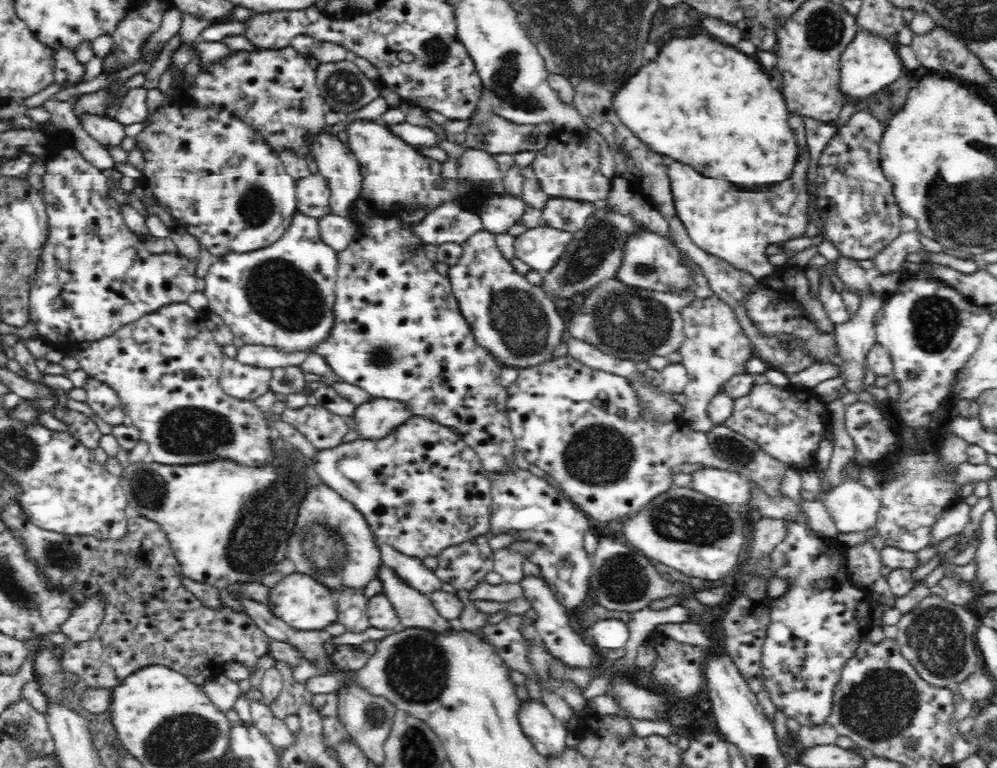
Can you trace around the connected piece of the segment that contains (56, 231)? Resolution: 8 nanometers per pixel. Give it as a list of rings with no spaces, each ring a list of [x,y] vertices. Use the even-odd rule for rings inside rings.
[[[69,140],[55,146],[54,150],[51,162],[46,163],[41,190],[48,211],[50,232],[46,248],[42,252],[42,264],[38,264],[42,268],[38,268],[38,272],[34,274],[28,295],[29,320],[36,323],[41,339],[52,345],[59,339],[94,343],[112,336],[126,324],[133,323],[162,305],[187,302],[188,295],[196,291],[197,262],[178,253],[150,253],[143,244],[148,234],[135,234],[124,224],[119,213],[120,206],[110,196],[106,172],[83,160]],[[60,248],[72,256],[66,256],[66,260],[54,256],[60,252]]]

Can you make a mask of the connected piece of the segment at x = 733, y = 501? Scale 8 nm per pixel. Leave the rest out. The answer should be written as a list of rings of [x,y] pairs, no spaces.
[[[710,465],[696,466],[690,473],[689,488],[742,509],[748,506],[749,482],[736,471],[730,472]]]

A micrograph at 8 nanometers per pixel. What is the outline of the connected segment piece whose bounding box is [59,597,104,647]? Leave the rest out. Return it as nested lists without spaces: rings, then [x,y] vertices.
[[[91,597],[81,608],[72,611],[71,616],[59,624],[59,632],[68,638],[70,647],[92,642],[103,616],[104,604],[98,598]]]

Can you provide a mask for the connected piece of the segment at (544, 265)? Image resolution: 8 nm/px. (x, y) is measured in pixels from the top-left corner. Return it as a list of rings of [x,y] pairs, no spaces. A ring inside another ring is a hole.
[[[551,226],[529,228],[515,236],[515,256],[534,271],[545,273],[558,264],[568,250],[574,233]]]

